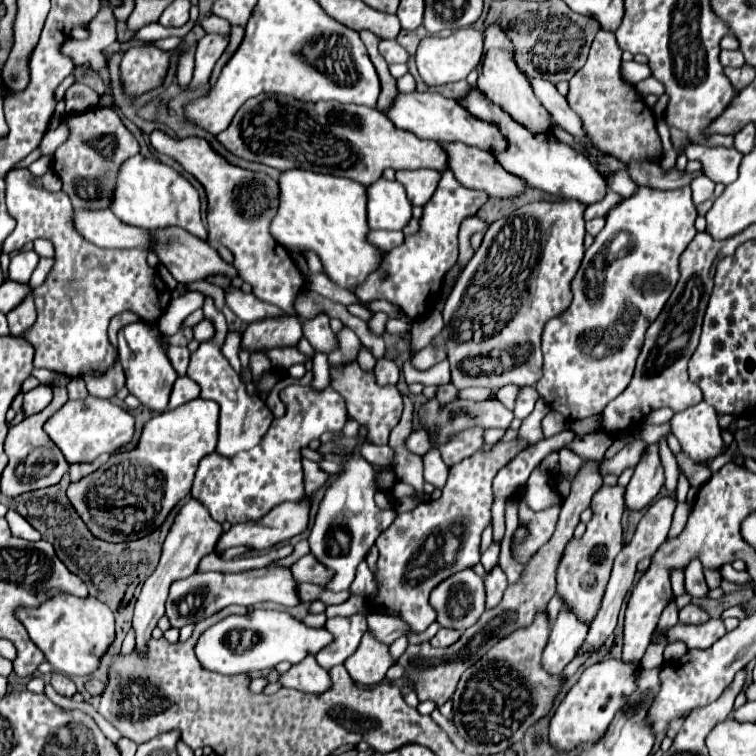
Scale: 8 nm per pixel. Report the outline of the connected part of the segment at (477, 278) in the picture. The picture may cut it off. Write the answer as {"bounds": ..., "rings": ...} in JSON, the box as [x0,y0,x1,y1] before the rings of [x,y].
{"bounds":[440,201,586,391],"rings":[[[540,201],[540,203],[530,203],[530,205],[524,205],[516,211],[512,211],[508,217],[502,217],[498,221],[494,221],[486,233],[484,233],[484,241],[480,245],[480,249],[474,253],[474,257],[468,261],[468,265],[464,267],[464,271],[460,273],[450,297],[446,299],[446,305],[444,305],[444,329],[440,333],[442,337],[442,343],[448,351],[448,361],[450,361],[450,367],[452,367],[452,383],[456,389],[464,389],[464,387],[488,387],[488,389],[494,389],[498,391],[500,387],[508,385],[508,383],[514,383],[514,385],[536,385],[538,379],[542,377],[542,371],[540,369],[540,337],[542,337],[542,329],[546,325],[546,321],[550,321],[552,317],[558,317],[562,313],[562,309],[566,309],[572,301],[572,279],[574,275],[578,273],[580,269],[580,263],[582,263],[582,257],[584,257],[584,219],[582,219],[582,213],[584,213],[586,205],[582,205],[580,201],[560,201],[560,203],[548,203],[548,201]]]}

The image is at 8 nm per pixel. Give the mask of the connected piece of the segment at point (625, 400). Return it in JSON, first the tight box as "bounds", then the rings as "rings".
{"bounds":[596,233,722,435],"rings":[[[696,233],[690,245],[680,257],[680,279],[670,299],[666,301],[658,319],[648,327],[646,341],[636,361],[636,369],[630,385],[606,405],[600,413],[600,427],[596,431],[618,435],[640,423],[648,413],[670,407],[674,413],[698,405],[704,397],[698,385],[690,383],[686,373],[688,357],[694,353],[700,337],[700,327],[708,297],[712,293],[712,277],[716,271],[716,261],[722,253],[722,241],[714,241],[708,233]]]}

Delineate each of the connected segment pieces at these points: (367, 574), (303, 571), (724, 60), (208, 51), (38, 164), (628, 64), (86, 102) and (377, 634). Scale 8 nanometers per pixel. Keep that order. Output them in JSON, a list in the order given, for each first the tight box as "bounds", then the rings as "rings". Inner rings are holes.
[{"bounds":[350,560,376,598],"rings":[[[366,560],[362,561],[358,566],[350,591],[364,598],[368,598],[376,593],[376,579],[374,579],[374,575],[370,571]]]},{"bounds":[290,555,332,585],"rings":[[[304,555],[302,559],[298,559],[298,561],[290,567],[290,571],[292,571],[294,581],[308,581],[308,583],[316,583],[316,585],[326,583],[326,581],[330,579],[330,575],[332,575],[332,573],[330,573],[324,565],[320,565],[312,555]]]},{"bounds":[720,49,744,67],"rings":[[[722,49],[720,51],[720,63],[722,63],[722,67],[742,67],[744,65],[744,57],[742,57],[742,53],[738,49],[736,51]]]},{"bounds":[188,35,228,91],"rings":[[[206,35],[204,39],[200,39],[198,49],[196,49],[196,67],[194,67],[194,77],[188,85],[188,91],[196,91],[204,85],[208,85],[212,69],[216,65],[216,61],[220,59],[220,55],[224,53],[228,45],[228,39],[222,35]]]},{"bounds":[28,155,52,175],"rings":[[[42,155],[42,157],[38,157],[28,169],[30,169],[34,175],[40,175],[40,171],[50,171],[50,169],[52,169],[52,157],[50,157],[50,155]]]},{"bounds":[620,61,650,85],"rings":[[[624,61],[622,67],[620,67],[620,73],[622,73],[622,79],[630,81],[632,85],[636,85],[638,81],[642,81],[644,77],[650,75],[650,69],[648,65],[644,63],[636,63],[636,61]]]},{"bounds":[66,83,98,115],"rings":[[[74,83],[66,91],[66,111],[68,115],[90,111],[98,105],[98,93],[84,83]]]},{"bounds":[366,613,406,645],"rings":[[[368,613],[366,621],[368,621],[368,633],[372,633],[376,641],[386,643],[386,645],[390,645],[402,633],[402,629],[406,629],[402,621],[394,617],[378,615],[378,613]]]}]

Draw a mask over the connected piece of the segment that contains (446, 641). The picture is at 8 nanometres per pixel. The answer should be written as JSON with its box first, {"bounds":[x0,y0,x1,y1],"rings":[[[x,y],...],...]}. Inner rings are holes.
{"bounds":[430,629,462,647],"rings":[[[440,629],[432,639],[430,639],[430,645],[434,647],[448,647],[452,645],[454,641],[458,641],[462,633],[460,631],[454,631],[454,629]]]}

